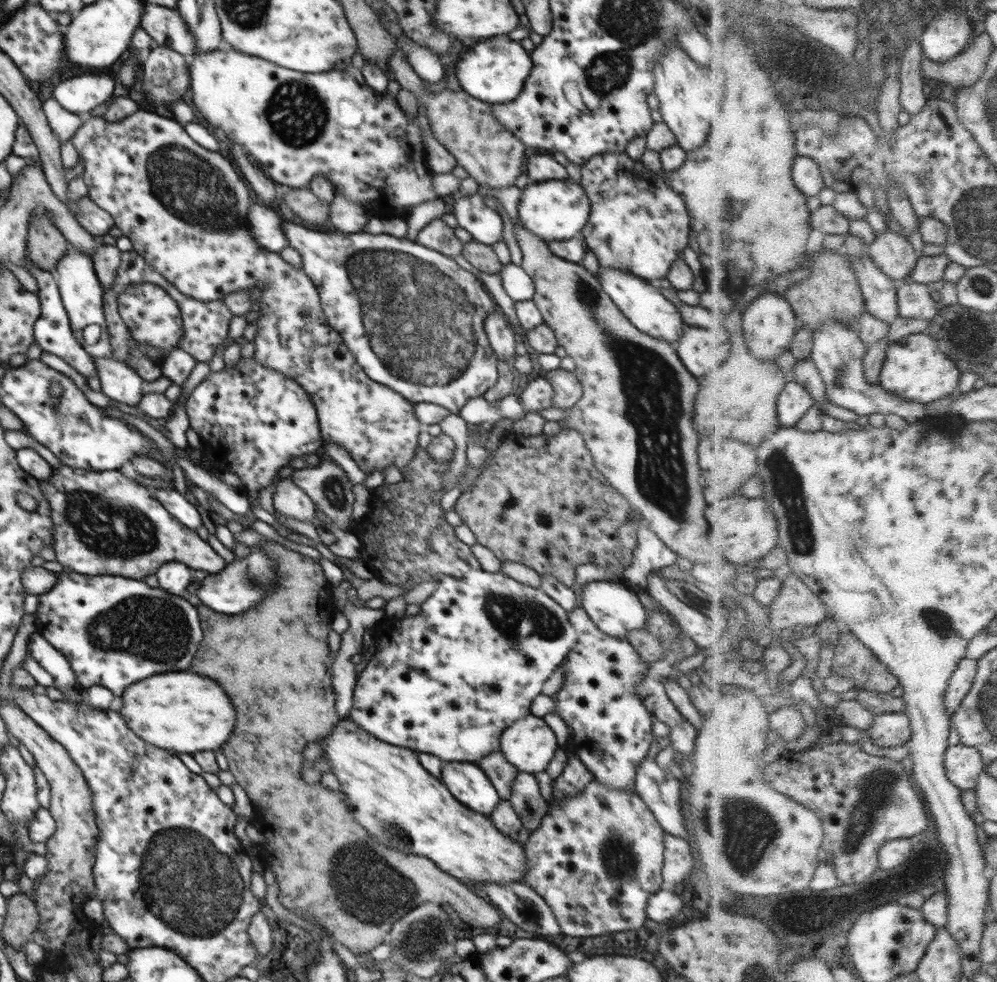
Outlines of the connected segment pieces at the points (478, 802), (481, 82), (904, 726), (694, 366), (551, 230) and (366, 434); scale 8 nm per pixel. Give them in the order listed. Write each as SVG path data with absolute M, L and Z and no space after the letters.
M445 762L440 780L464 806L483 815L489 815L500 801L484 771L471 762Z
M498 35L486 41L478 41L462 55L456 67L456 76L461 89L471 97L490 105L513 102L521 93L533 62L519 43L519 35Z
M908 712L890 713L877 715L869 732L874 744L884 748L898 748L898 746L909 746L913 741L912 717Z
M686 325L679 338L677 355L690 374L701 378L708 368L723 368L732 351L731 334L725 325L704 328Z
M572 179L531 182L522 192L518 204L518 220L526 230L542 240L561 241L578 237L590 214L590 199L582 185Z
M138 110L134 114L123 118L120 122L107 122L104 116L97 117L90 114L85 114L82 116L82 119L82 126L78 127L71 141L84 163L84 174L81 177L87 187L87 196L96 206L103 208L112 215L115 225L120 228L124 236L127 236L132 241L133 250L138 255L141 255L146 260L146 263L168 282L175 284L182 294L190 298L196 298L202 302L223 299L229 292L248 290L249 288L262 290L260 298L258 298L258 302L260 302L260 316L256 320L256 323L258 323L258 332L253 339L256 344L256 350L252 358L261 365L277 370L279 373L295 380L304 391L308 392L313 398L312 402L316 408L324 444L335 442L344 446L354 459L354 462L368 475L375 468L384 470L386 466L392 465L397 466L402 474L405 474L410 459L414 456L417 448L420 447L417 440L421 422L414 415L414 404L410 403L401 394L394 392L390 387L386 387L379 382L374 382L362 370L362 367L356 362L354 355L343 343L341 334L338 334L338 331L329 325L321 307L318 287L314 286L314 283L308 278L306 273L302 270L294 269L287 264L279 253L268 252L266 249L262 249L261 246L257 245L253 234L250 234L247 219L250 206L254 204L252 196L240 179L238 170L232 166L231 162L223 158L220 153L212 152L198 145L186 134L178 122L174 121L171 116L167 116L164 112L153 113L152 111Z

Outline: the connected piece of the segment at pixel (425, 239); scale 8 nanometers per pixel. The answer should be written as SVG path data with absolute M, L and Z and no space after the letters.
M434 219L417 234L417 243L437 250L446 257L456 257L463 249L462 242L457 239L454 229L446 225L442 219Z

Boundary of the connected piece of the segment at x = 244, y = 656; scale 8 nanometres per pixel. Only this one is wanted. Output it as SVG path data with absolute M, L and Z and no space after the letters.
M262 541L251 550L263 550L275 562L279 585L258 602L258 606L244 614L220 614L208 606L197 606L204 635L189 668L196 674L206 674L216 682L222 682L222 688L236 708L238 728L234 728L228 742L217 750L225 754L230 772L253 803L252 824L263 835L266 828L278 826L280 840L276 838L276 848L280 848L278 842L282 842L282 862L276 860L272 848L268 848L268 836L255 847L267 865L268 875L272 874L273 882L278 883L278 902L299 917L322 926L356 956L367 956L373 948L385 942L394 922L425 902L442 906L450 904L458 913L458 920L476 928L489 930L498 926L502 922L500 911L440 870L435 862L388 848L372 838L354 820L342 791L332 791L319 782L308 784L302 780L304 748L310 742L328 738L341 720L335 707L337 694L332 683L334 659L330 657L327 645L331 617L336 612L333 586L326 579L319 560L272 541Z

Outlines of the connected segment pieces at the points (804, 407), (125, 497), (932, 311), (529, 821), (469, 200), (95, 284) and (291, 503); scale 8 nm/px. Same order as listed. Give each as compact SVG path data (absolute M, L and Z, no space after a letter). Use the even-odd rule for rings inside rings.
M789 380L779 398L779 416L786 428L794 428L817 402L805 384Z
M26 428L5 431L5 439L8 446L14 450L33 448L44 460L54 465L52 476L46 480L39 480L38 484L51 508L54 523L52 552L54 552L55 560L62 566L68 566L70 571L88 576L118 575L144 581L146 576L156 574L164 563L172 561L183 562L194 570L204 570L209 574L220 572L227 565L224 558L218 555L207 541L172 516L166 507L157 501L149 487L134 481L129 472L124 470L91 471L66 466L57 461L53 452L40 444Z
M909 278L899 286L899 312L904 318L923 318L931 321L938 314L938 294L932 285Z
M526 772L517 774L509 803L519 814L523 827L530 832L540 826L549 810L546 799L540 795L538 781L533 774Z
M478 193L466 197L457 195L455 200L453 214L458 226L470 232L474 241L492 245L503 240L504 213L488 208Z
M70 247L67 250L66 256L57 264L57 270L54 272L56 276L59 293L69 316L70 326L73 330L75 339L82 345L82 348L91 357L106 357L111 355L111 346L109 336L105 330L106 321L103 313L103 289L98 281L98 276L94 270L93 260L90 260L90 255L82 254L78 249ZM98 324L103 328L102 338L94 344L87 344L84 339L84 328Z
M290 478L276 481L272 502L275 512L302 522L314 520L318 509L312 499Z

